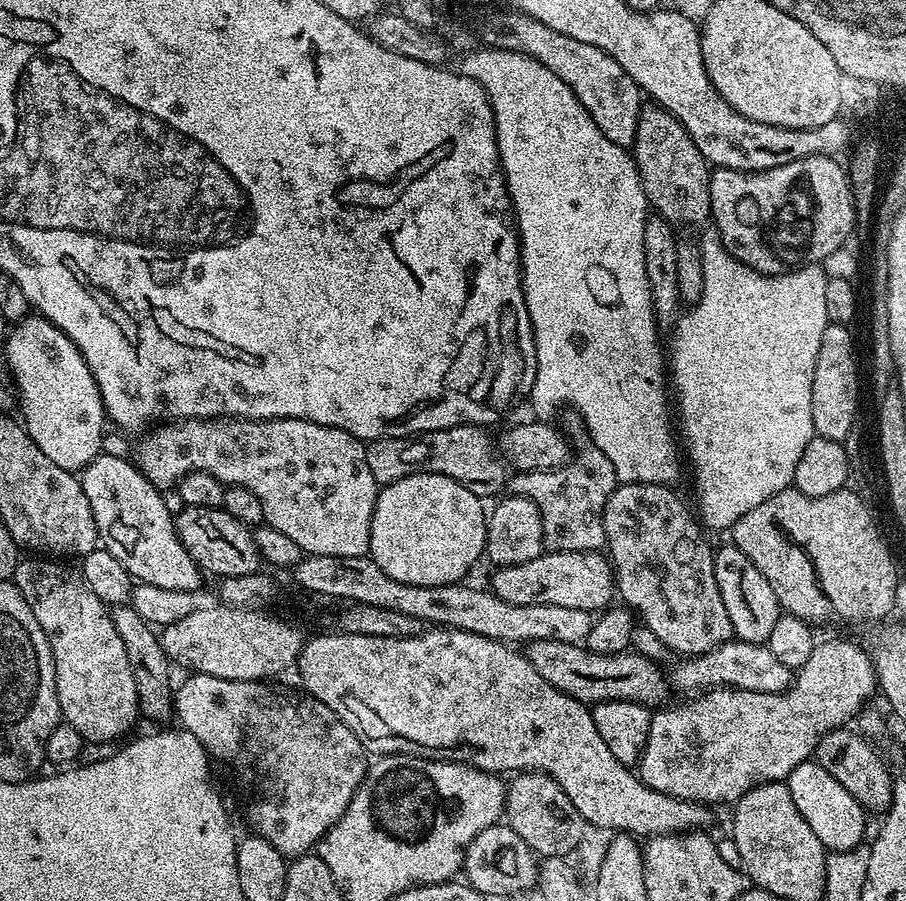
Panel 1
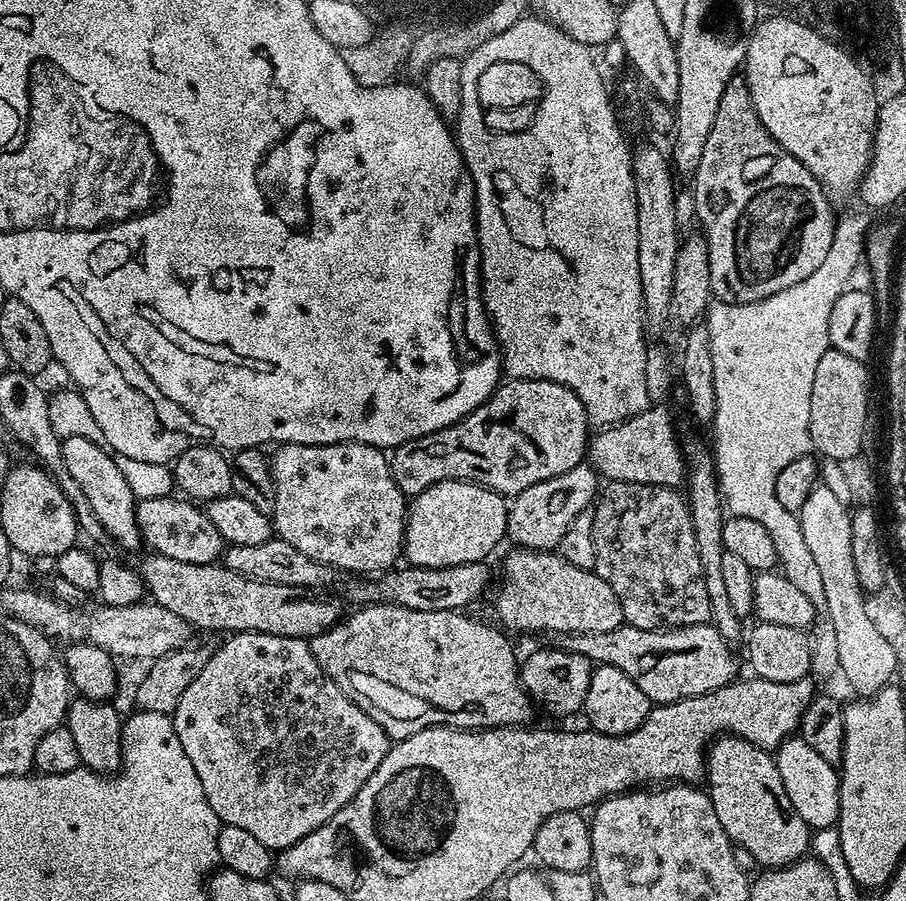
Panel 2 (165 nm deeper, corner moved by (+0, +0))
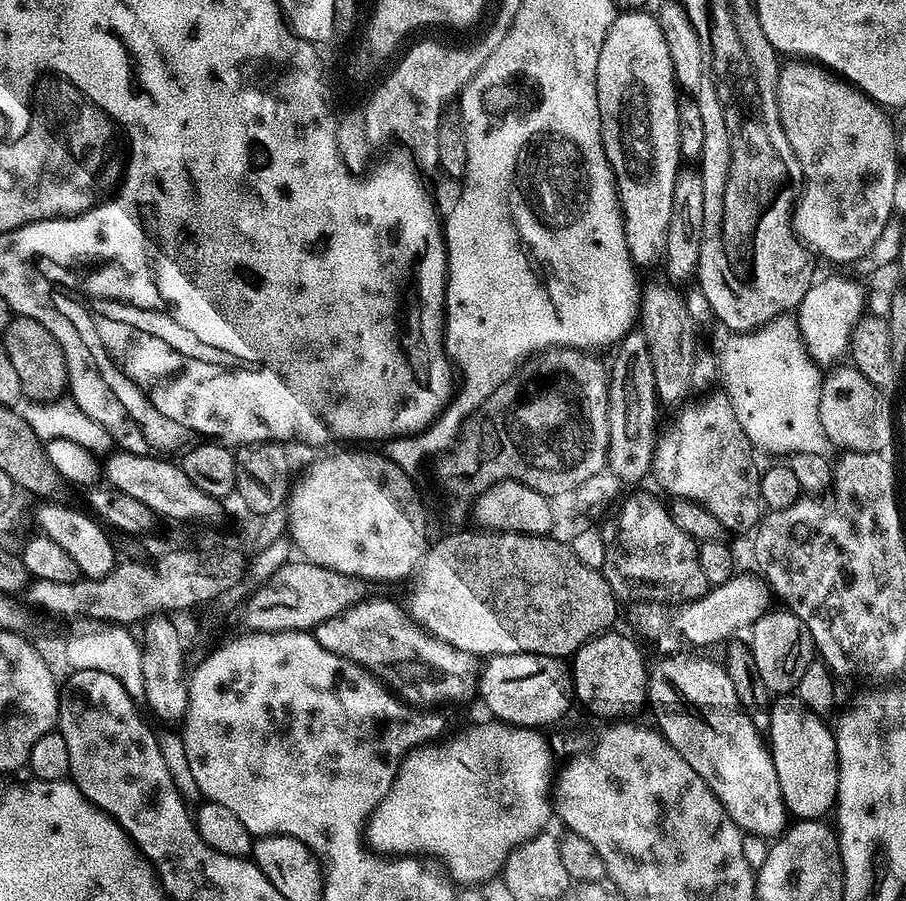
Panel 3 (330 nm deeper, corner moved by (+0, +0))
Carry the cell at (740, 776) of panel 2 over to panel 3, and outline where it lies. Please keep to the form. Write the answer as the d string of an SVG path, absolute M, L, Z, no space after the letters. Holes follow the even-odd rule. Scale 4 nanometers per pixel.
M704 654L696 655L700 656L664 656L653 668L651 665L647 669L647 711L652 711L657 724L655 727L660 735L679 756L690 762L694 774L698 774L698 778L706 782L706 786L715 794L726 814L739 826L741 832L775 838L783 833L790 816L780 793L772 753L745 709L741 707L725 665L707 660Z

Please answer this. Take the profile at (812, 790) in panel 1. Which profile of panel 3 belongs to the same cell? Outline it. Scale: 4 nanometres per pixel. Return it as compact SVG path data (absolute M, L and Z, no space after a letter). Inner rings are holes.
M791 702L792 704L776 704L771 705L769 718L769 726L766 729L766 744L772 753L772 761L774 762L774 770L778 774L778 786L780 787L780 793L784 799L785 809L796 820L819 820L821 818L827 817L833 811L834 805L836 803L836 791L838 790L838 758L836 757L836 738L831 727L828 728L824 725L825 721L813 715L809 712L807 708L801 706L799 703Z

